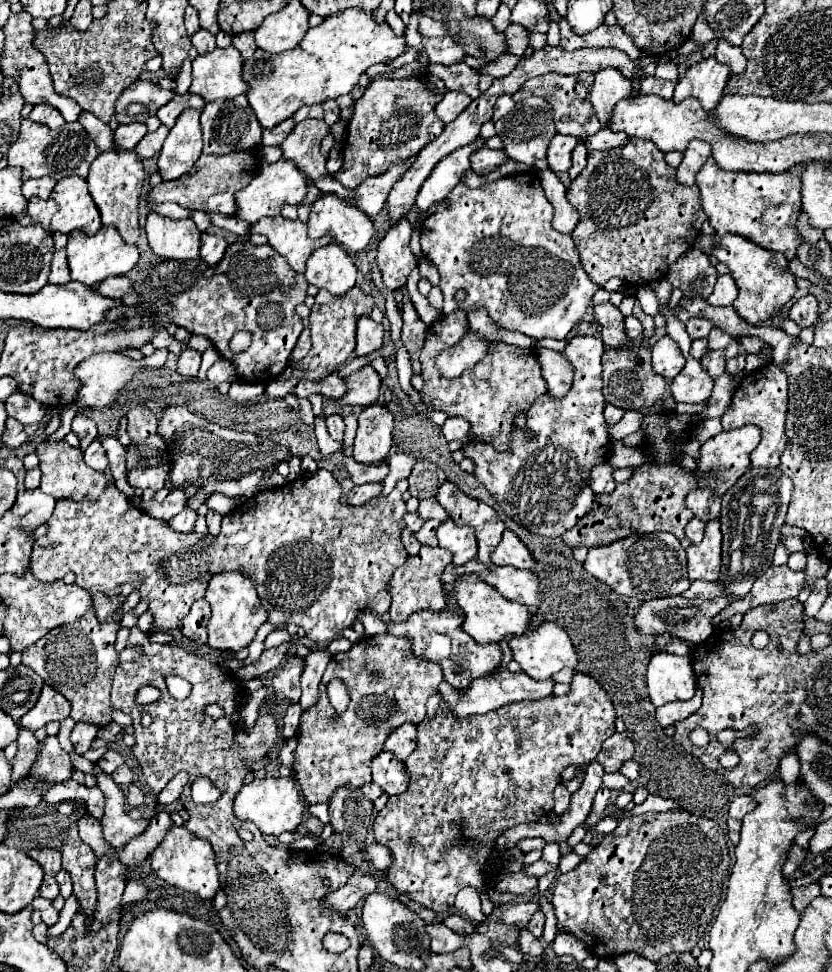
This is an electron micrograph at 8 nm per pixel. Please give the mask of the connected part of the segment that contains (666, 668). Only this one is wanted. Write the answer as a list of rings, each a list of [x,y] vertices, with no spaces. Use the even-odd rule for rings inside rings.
[[[658,652],[648,664],[648,694],[654,706],[674,700],[690,700],[696,690],[696,676],[690,656]]]

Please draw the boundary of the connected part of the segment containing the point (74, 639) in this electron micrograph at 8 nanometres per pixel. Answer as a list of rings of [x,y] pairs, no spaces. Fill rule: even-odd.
[[[88,612],[88,616],[82,616],[74,624],[52,628],[44,638],[22,652],[22,664],[32,668],[48,686],[68,698],[68,702],[72,704],[70,718],[76,722],[84,720],[96,726],[106,726],[108,722],[112,722],[110,686],[118,660],[118,654],[114,650],[118,620],[120,618],[114,614],[114,620],[108,618],[104,624],[98,624],[96,614]]]

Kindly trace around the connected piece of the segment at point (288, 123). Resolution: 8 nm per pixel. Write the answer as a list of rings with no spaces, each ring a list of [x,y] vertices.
[[[290,118],[280,122],[280,124],[276,124],[274,128],[266,128],[264,136],[262,136],[262,144],[264,146],[278,146],[278,144],[282,144],[292,128],[294,128],[294,122]]]

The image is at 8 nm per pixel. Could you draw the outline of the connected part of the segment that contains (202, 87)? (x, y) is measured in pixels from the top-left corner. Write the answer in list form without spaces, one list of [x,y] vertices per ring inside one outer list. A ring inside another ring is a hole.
[[[234,46],[214,48],[192,62],[190,92],[202,96],[206,102],[216,98],[236,98],[250,90],[242,80],[242,56]]]

